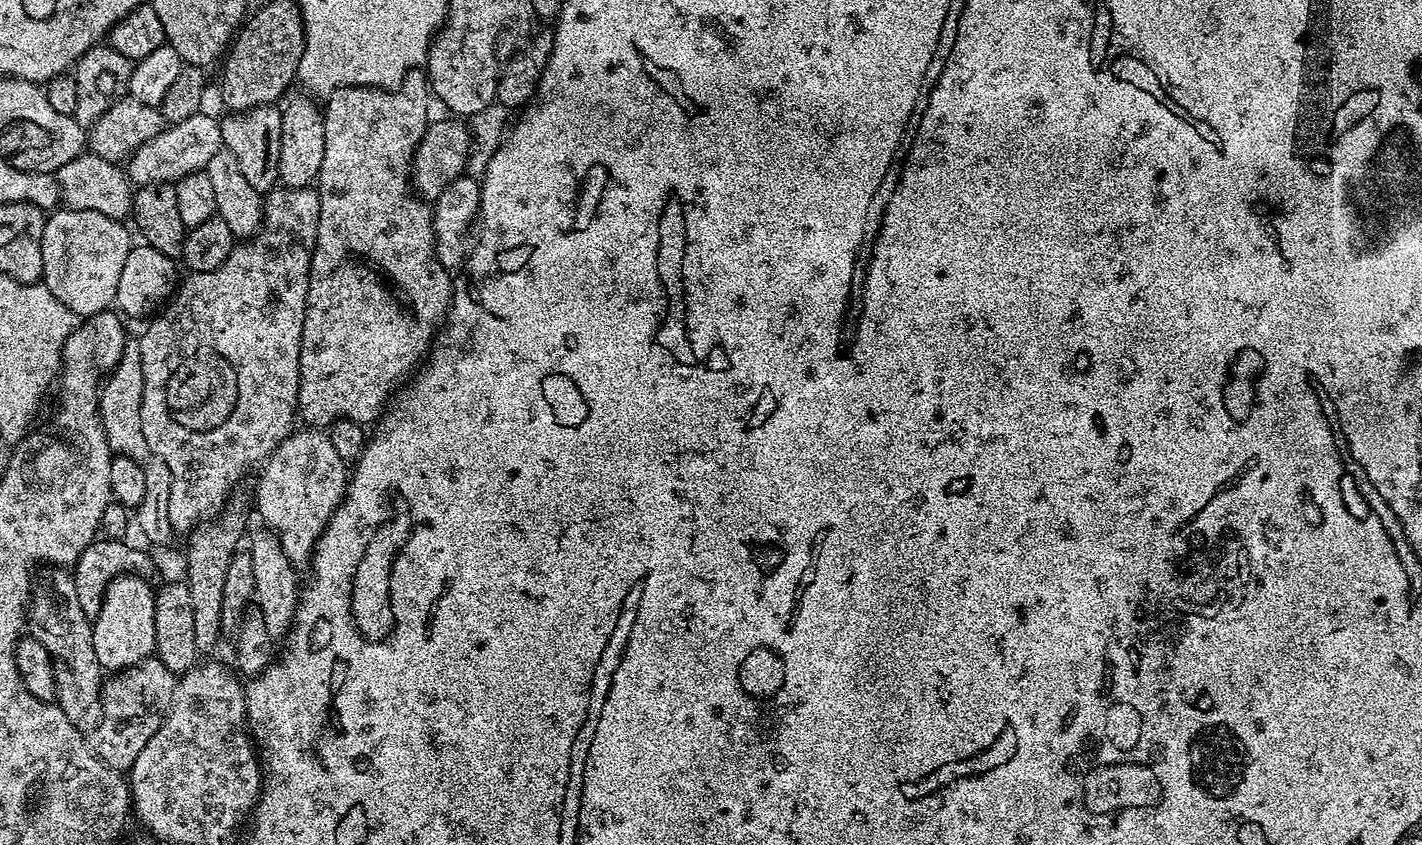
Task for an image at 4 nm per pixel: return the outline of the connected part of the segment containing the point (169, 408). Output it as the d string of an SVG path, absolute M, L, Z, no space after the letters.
M277 186L271 192L264 196L264 222L260 225L259 232L255 236L245 239L243 242L237 243L233 248L230 258L226 258L226 262L222 262L222 266L218 266L218 270L210 270L209 272L194 272L185 275L182 283L179 285L178 291L171 297L170 303L163 309L164 316L157 315L155 318L147 321L148 329L140 336L138 347L140 357L142 358L142 382L144 383L144 397L142 398L142 410L140 417L142 418L142 438L146 438L146 446L149 453L155 459L166 462L166 466L170 466L170 474L172 475L172 489L170 490L170 526L173 533L187 534L196 527L202 520L210 520L224 506L225 500L232 495L236 484L248 471L259 469L264 461L272 455L272 452L282 441L292 435L294 425L298 420L298 390L300 389L300 339L302 338L302 322L306 314L306 294L308 293L308 271L310 270L310 262L312 261L312 251L316 245L316 235L318 234L318 214L320 213L320 193L315 187L307 188L288 188L285 186Z

